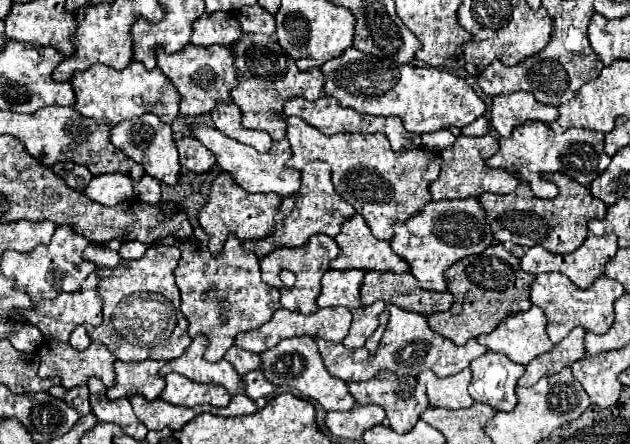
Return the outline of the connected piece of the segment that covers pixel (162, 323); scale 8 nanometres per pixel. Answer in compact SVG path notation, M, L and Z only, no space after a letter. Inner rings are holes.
M177 246L147 248L139 260L123 260L117 268L97 268L101 276L99 292L103 300L103 324L85 326L91 340L103 342L123 362L141 360L175 360L189 346L187 318L179 308L179 288L175 284L175 268L181 260Z

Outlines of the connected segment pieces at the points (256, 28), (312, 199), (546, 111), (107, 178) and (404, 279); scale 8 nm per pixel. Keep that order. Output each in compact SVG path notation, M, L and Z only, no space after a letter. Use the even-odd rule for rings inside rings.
M257 4L249 6L249 14L247 12L237 14L237 20L239 20L243 32L249 32L249 34L259 32L259 34L267 34L267 36L275 34L275 18Z
M311 162L305 170L301 170L301 190L297 196L285 198L281 202L281 210L277 214L277 232L273 236L267 236L265 240L249 240L243 242L245 252L253 252L259 258L267 256L275 248L293 248L293 246L303 246L307 240L315 234L327 234L327 236L337 236L341 232L341 226L345 220L355 216L355 208L347 204L333 188L331 182L331 166L325 162ZM325 200L327 200L327 210L325 210Z
M513 92L493 98L491 124L501 136L509 136L517 124L527 120L539 120L551 124L559 118L559 110L553 106L539 104L529 92Z
M121 174L95 176L85 188L85 194L103 206L117 206L133 198L133 182Z
M367 272L361 286L361 302L373 304L377 300L429 316L435 312L449 310L453 296L449 292L443 294L423 290L411 272Z

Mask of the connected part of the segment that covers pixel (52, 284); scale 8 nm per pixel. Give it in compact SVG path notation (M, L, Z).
M57 226L51 244L39 244L33 252L27 254L5 252L1 258L1 272L13 278L15 284L25 286L29 296L33 296L37 302L45 298L57 298L61 292L77 292L83 280L95 270L95 264L81 256L87 246L89 240L85 240L81 234L73 232L69 226Z

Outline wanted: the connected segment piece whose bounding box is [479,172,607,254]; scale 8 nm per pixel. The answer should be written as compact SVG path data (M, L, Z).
M555 172L549 176L559 186L559 196L553 200L541 200L535 198L529 192L529 186L523 182L521 188L513 194L505 196L479 196L485 212L489 226L493 228L493 234L501 244L519 244L519 246L543 246L553 254L567 254L577 250L585 238L587 238L587 222L597 218L605 218L607 206L593 198L589 188L581 186L579 182L571 180L569 176Z

